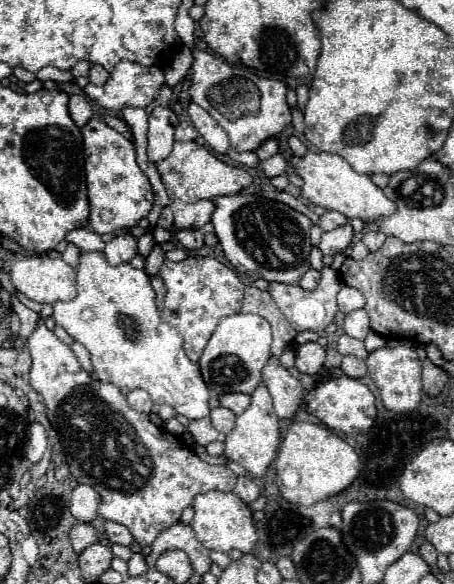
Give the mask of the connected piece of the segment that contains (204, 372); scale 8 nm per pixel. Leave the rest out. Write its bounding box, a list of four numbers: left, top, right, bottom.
[201,314,271,394]

